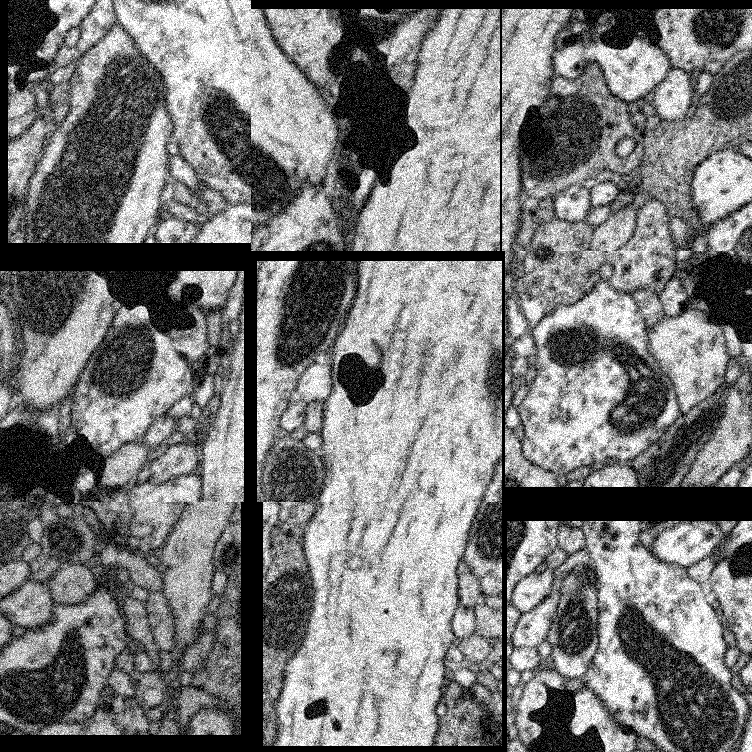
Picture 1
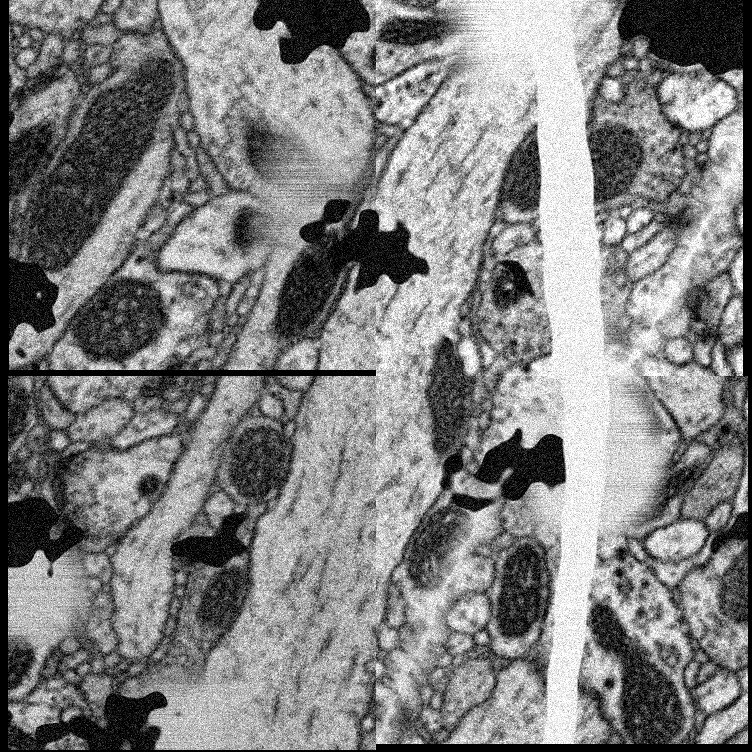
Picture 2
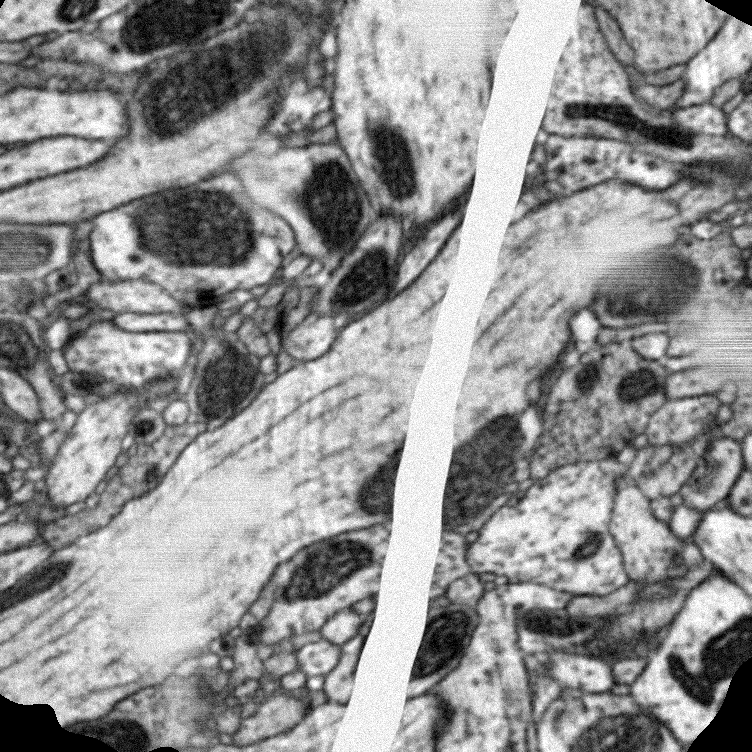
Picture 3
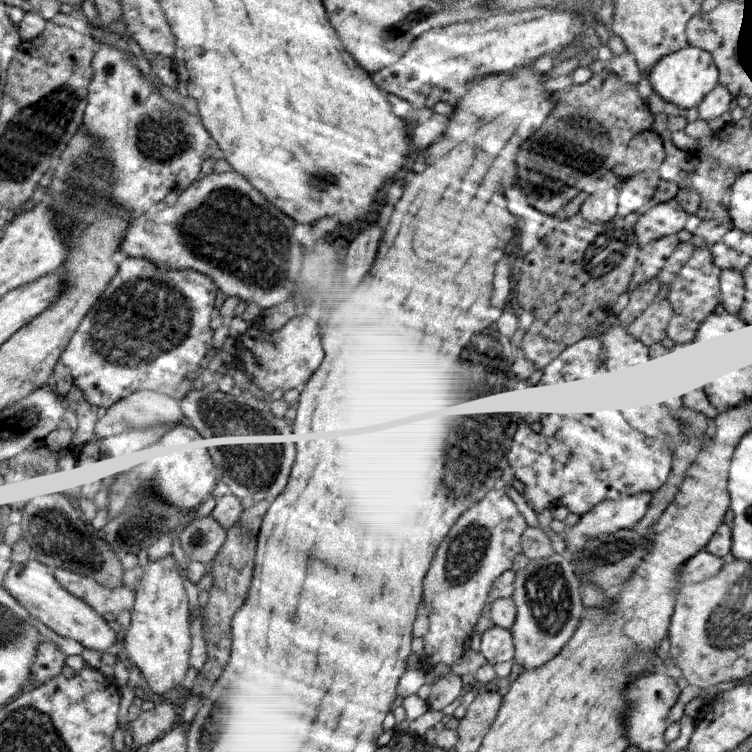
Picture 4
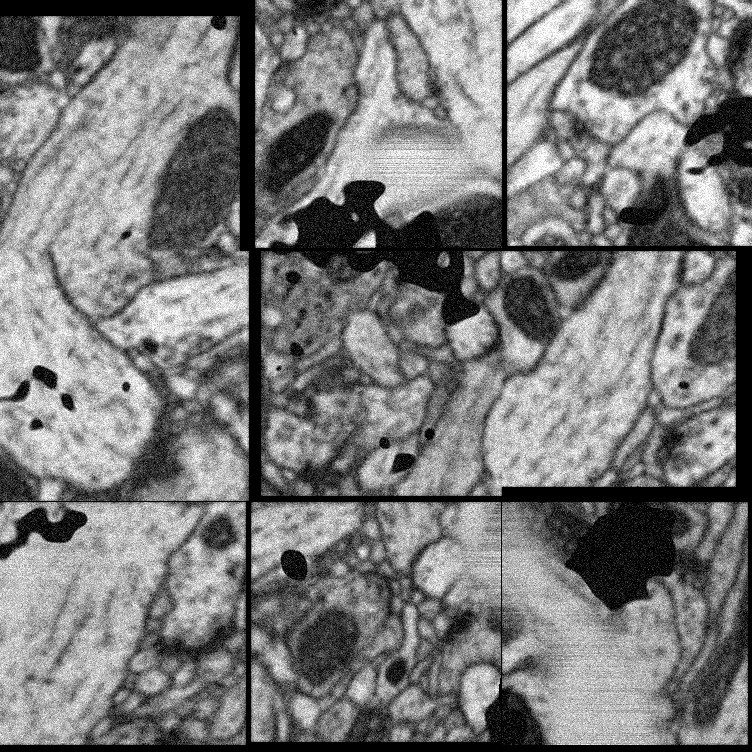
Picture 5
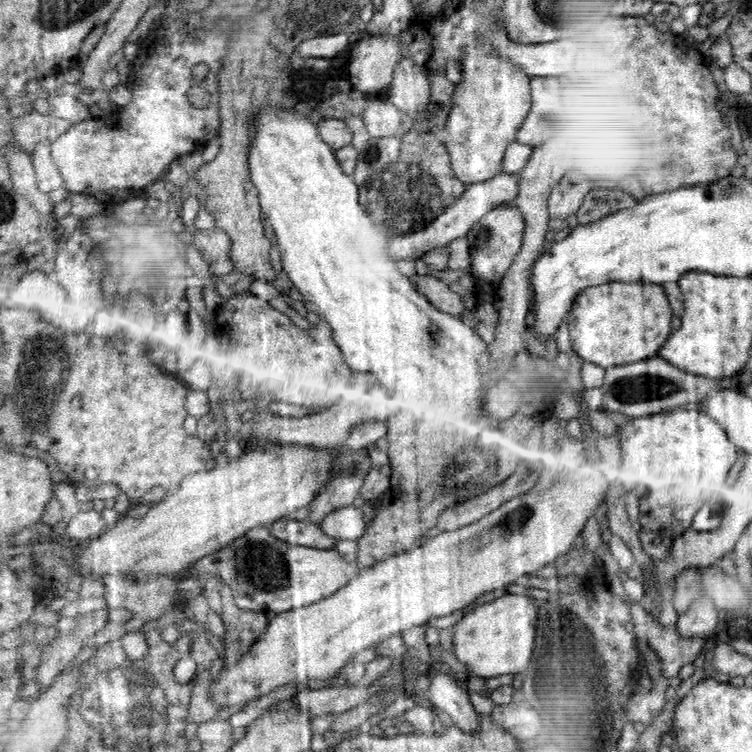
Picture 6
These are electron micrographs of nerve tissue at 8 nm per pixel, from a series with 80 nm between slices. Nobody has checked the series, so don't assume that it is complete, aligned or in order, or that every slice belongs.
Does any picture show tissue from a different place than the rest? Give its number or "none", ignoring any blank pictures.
6

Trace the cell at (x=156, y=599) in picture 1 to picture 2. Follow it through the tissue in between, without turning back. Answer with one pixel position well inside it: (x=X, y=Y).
(x=101, y=637)

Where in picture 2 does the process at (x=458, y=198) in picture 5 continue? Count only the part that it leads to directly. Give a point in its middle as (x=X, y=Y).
(x=232, y=235)

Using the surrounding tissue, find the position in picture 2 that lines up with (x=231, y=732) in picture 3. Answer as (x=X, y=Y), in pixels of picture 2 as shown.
(x=434, y=724)

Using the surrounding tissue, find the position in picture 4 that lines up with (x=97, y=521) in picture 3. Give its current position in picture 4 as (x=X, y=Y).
(x=214, y=673)

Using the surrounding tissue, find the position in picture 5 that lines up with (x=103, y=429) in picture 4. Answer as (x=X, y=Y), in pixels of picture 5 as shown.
(x=610, y=163)

